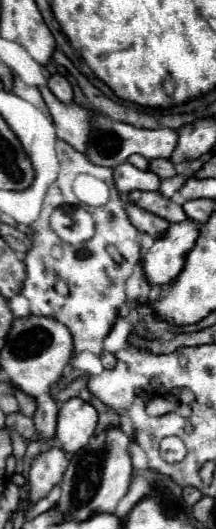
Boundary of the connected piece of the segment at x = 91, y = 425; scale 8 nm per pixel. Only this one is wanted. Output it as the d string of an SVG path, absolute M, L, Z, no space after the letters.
M78 397L64 401L64 405L58 411L58 429L56 429L58 445L68 453L76 453L94 435L96 421L98 421L96 409L90 403Z

